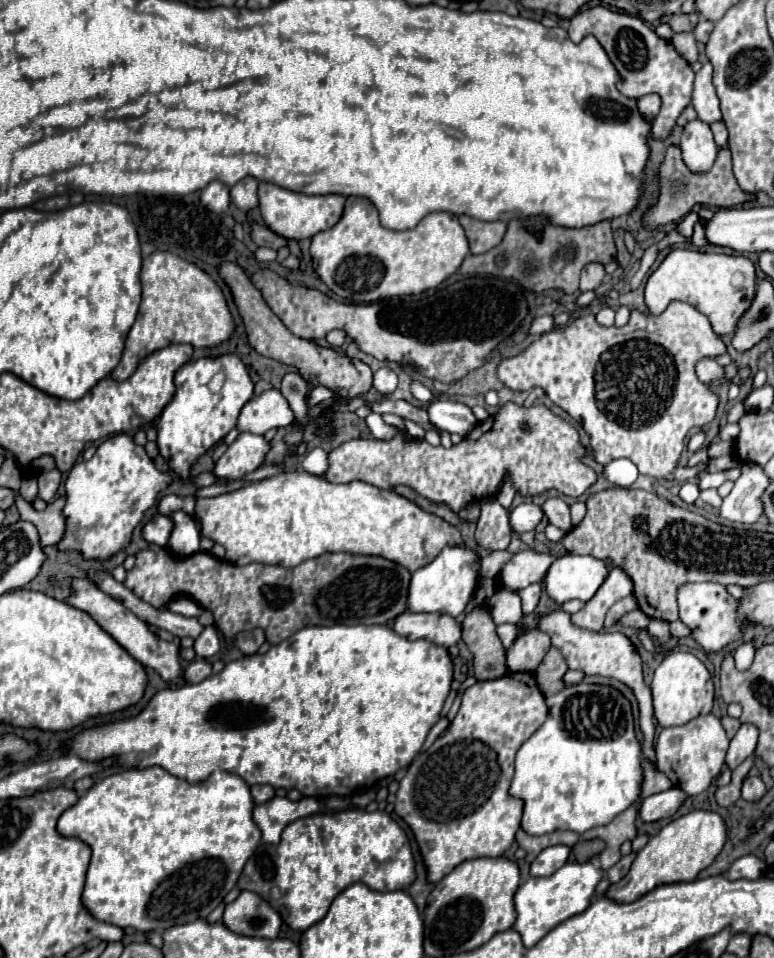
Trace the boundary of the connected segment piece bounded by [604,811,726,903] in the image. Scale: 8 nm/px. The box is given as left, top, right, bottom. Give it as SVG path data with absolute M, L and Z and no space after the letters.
M692 811L688 815L682 815L674 821L670 821L666 827L660 829L650 841L644 845L644 849L638 851L630 871L624 879L618 883L612 883L610 889L604 893L604 897L624 903L624 901L636 901L636 897L642 897L648 893L648 889L656 889L656 885L670 885L672 881L694 881L702 869L706 869L716 855L722 851L726 841L724 833L724 821L720 815L712 811Z

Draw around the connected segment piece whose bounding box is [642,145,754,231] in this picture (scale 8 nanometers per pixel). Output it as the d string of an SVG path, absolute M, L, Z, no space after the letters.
M670 145L666 151L666 159L660 163L658 169L658 177L660 177L660 187L658 187L658 199L656 203L642 215L642 227L648 231L654 231L666 223L672 221L680 221L696 203L698 205L710 205L710 207L734 207L740 205L748 199L754 199L754 195L746 195L732 173L732 159L730 159L730 151L728 149L720 149L714 167L708 173L690 173L680 157L680 149Z

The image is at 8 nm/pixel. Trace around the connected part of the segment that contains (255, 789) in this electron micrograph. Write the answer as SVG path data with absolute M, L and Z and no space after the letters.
M252 785L250 793L254 797L254 803L260 805L260 803L264 803L264 801L274 797L274 787L270 787L270 785Z

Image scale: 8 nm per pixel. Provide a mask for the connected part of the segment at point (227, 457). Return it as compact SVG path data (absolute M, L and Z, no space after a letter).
M240 433L240 437L216 461L212 473L224 481L242 479L246 473L262 465L268 449L270 445L264 441L264 437L254 433Z

